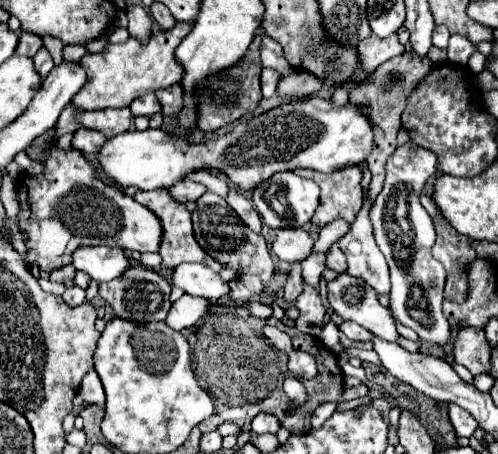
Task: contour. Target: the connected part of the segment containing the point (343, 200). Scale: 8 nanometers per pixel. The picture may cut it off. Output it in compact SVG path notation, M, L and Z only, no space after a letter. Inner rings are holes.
M348 166L330 174L296 168L294 174L310 178L320 186L320 204L312 216L312 224L324 226L336 218L344 218L348 222L354 220L364 198L364 192L360 188L360 166Z

